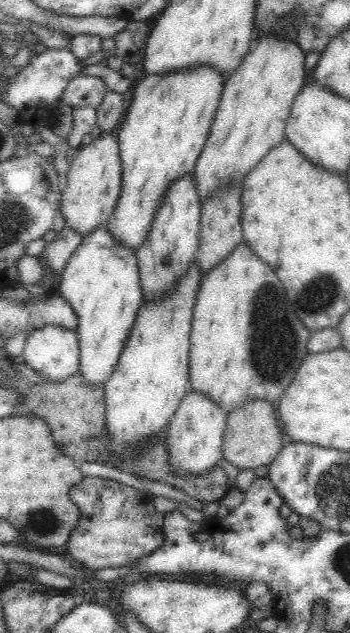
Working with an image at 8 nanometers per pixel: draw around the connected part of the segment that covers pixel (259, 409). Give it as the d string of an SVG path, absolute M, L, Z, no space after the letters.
M269 401L245 403L243 407L227 416L226 430L222 441L222 457L225 461L241 470L255 470L270 465L275 456L283 449L283 435L275 415L276 404Z

